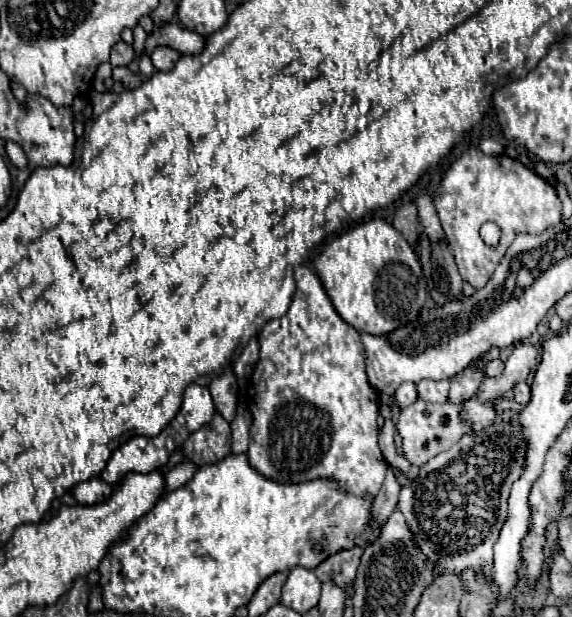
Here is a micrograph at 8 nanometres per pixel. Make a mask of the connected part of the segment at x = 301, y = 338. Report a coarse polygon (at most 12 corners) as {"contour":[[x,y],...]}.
{"contour":[[315,270],[257,336],[249,462],[375,496],[379,394]]}

